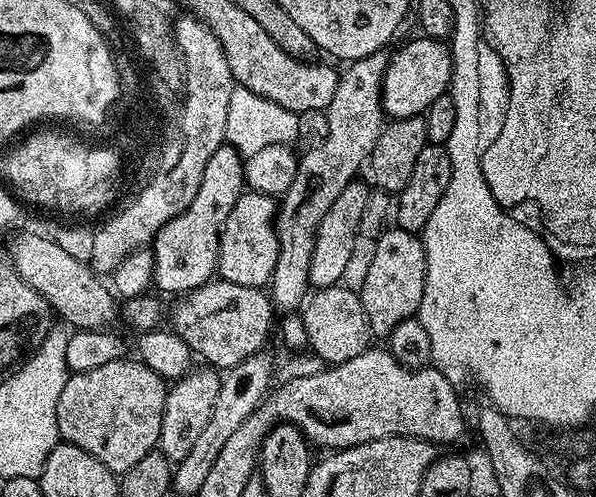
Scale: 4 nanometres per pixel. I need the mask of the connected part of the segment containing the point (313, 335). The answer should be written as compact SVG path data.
M345 284L314 289L308 295L300 315L307 332L308 349L313 349L322 358L322 363L346 362L351 360L351 356L362 354L370 345L371 331L367 312L363 312L361 295L356 289L348 290Z

